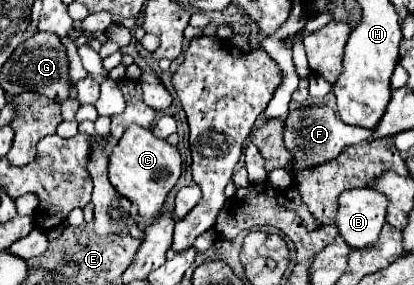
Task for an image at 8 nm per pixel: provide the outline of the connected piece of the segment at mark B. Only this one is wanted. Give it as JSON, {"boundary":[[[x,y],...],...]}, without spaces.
{"boundary":[[[372,188],[346,190],[338,198],[336,228],[350,248],[372,246],[386,224],[386,196]]]}

